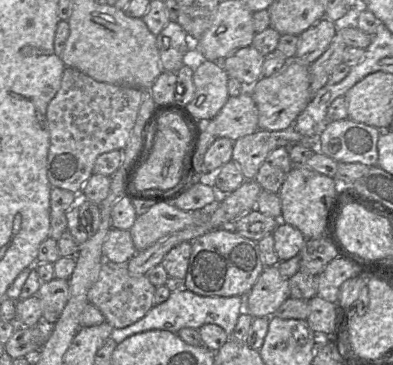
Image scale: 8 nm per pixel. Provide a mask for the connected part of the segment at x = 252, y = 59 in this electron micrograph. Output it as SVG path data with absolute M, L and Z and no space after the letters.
M255 47L240 48L222 61L222 66L229 77L236 78L247 87L251 87L262 77L264 55Z

